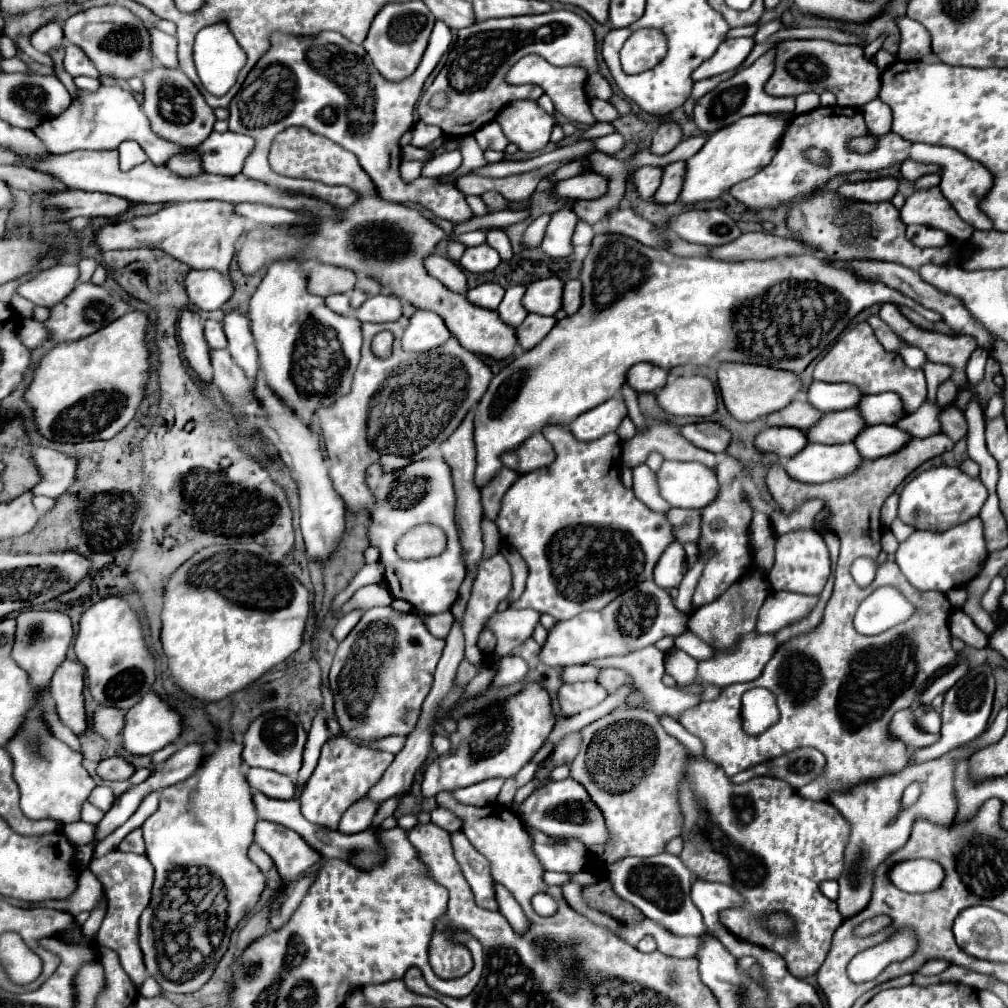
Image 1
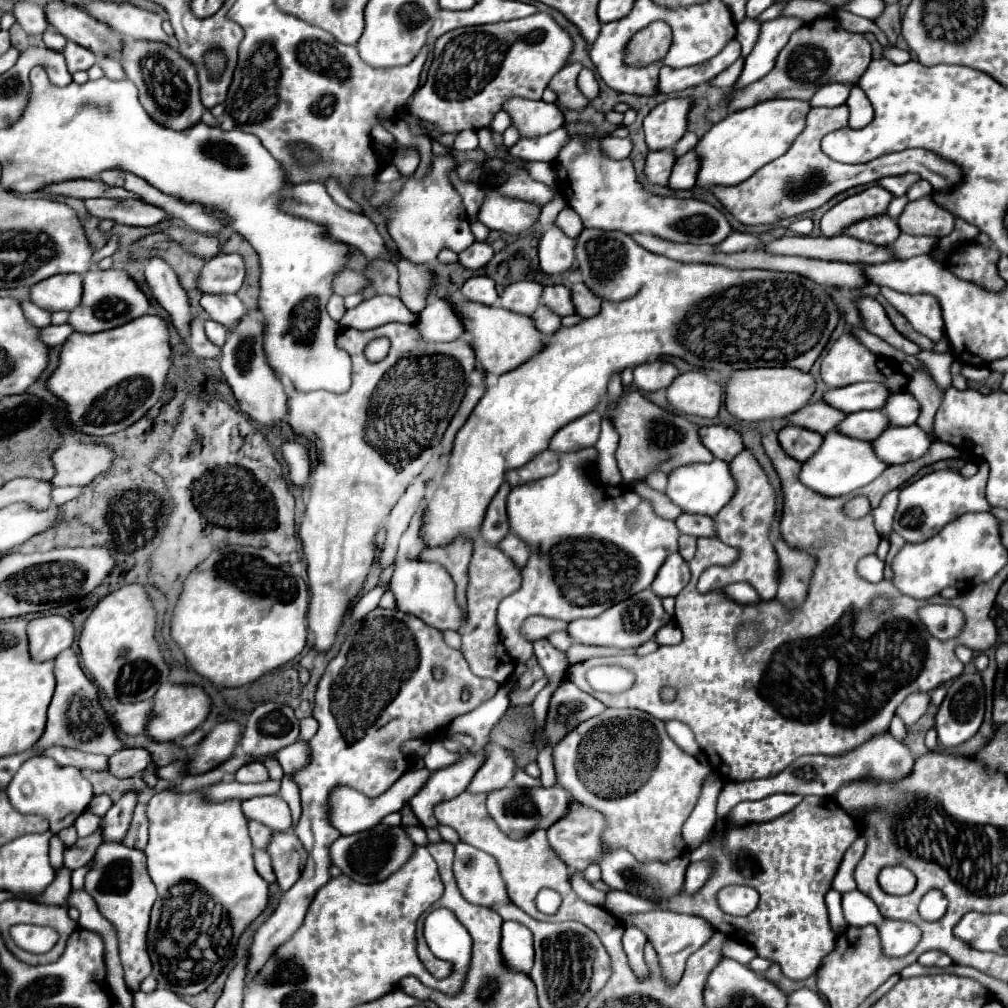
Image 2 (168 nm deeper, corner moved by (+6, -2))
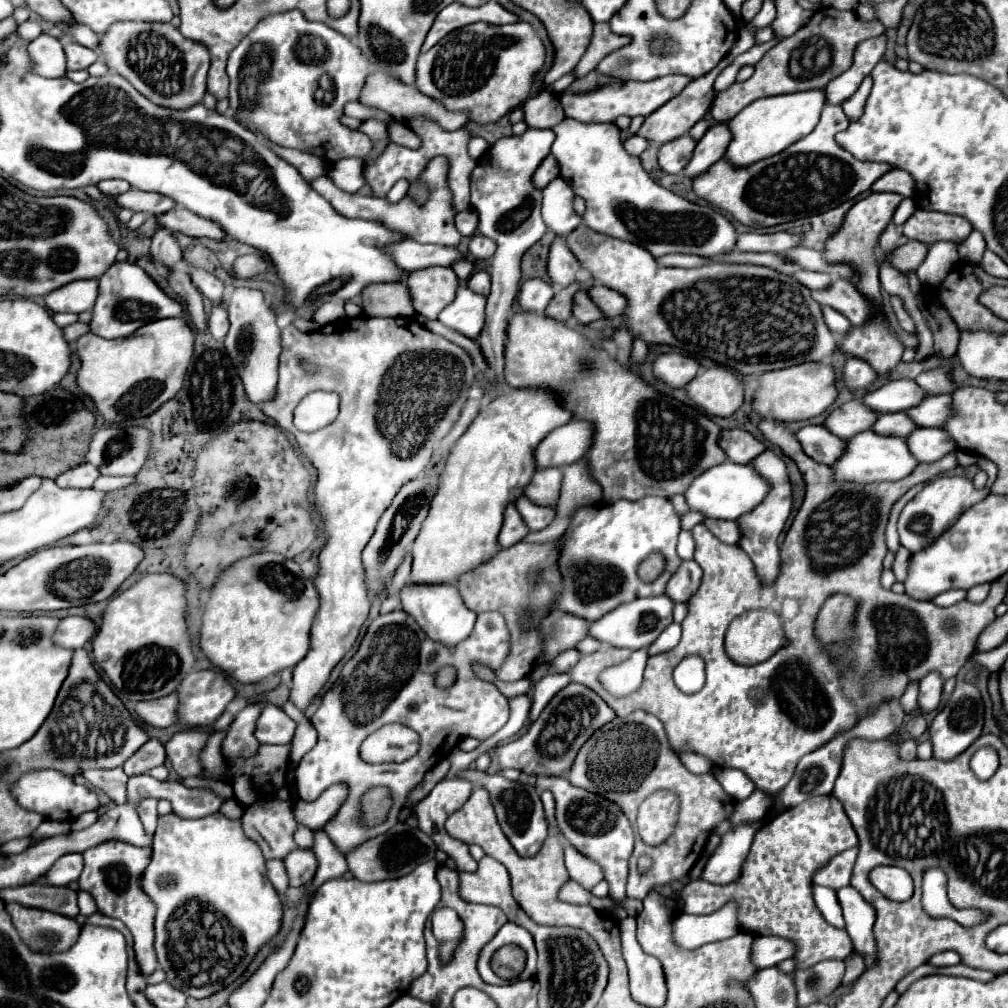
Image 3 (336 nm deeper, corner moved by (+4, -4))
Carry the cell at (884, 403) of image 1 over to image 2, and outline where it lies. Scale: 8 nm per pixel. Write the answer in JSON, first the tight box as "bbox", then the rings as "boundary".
{"bbox":[884,391,920,427],"boundary":[[[908,391],[892,393],[884,405],[884,413],[886,413],[890,425],[902,425],[902,427],[916,423],[918,409],[920,409],[918,401]]]}

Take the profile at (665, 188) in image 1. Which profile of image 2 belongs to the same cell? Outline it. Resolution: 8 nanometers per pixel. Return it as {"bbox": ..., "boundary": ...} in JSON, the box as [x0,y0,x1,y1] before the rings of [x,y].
{"bbox":[668,151,698,191],"boundary":[[[690,151],[690,153],[676,159],[668,187],[674,191],[692,189],[696,183],[696,173],[698,173],[698,157],[694,151]]]}

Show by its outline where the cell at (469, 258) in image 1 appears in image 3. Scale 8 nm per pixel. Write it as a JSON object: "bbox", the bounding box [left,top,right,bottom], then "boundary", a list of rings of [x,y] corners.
{"bbox":[468,233,496,259],"boundary":[[[474,233],[470,237],[468,249],[470,249],[470,255],[474,259],[490,259],[494,255],[494,251],[496,251],[496,243],[492,239],[480,235],[480,233]]]}

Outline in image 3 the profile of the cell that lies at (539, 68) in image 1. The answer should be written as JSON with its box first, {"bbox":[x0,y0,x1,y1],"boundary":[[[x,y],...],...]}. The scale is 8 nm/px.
{"bbox":[576,23,628,75],"boundary":[[[594,23],[590,45],[588,45],[584,57],[580,59],[580,63],[576,65],[576,75],[586,75],[586,73],[592,71],[606,55],[610,55],[612,51],[620,49],[624,43],[628,43],[628,37],[618,37],[618,35],[614,35],[608,23]]]}

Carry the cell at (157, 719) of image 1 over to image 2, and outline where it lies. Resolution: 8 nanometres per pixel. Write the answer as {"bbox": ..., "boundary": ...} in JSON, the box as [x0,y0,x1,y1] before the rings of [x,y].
{"bbox":[146,683,210,743],"boundary":[[[164,683],[152,697],[152,713],[146,725],[146,735],[158,743],[176,741],[178,737],[192,733],[206,719],[208,711],[210,711],[210,699],[200,687],[194,685],[182,687],[182,685]]]}

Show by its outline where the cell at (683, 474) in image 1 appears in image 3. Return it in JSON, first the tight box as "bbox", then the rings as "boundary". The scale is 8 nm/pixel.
{"bbox":[684,459,770,521],"boundary":[[[726,459],[722,465],[712,467],[706,473],[702,473],[690,485],[690,489],[684,495],[686,495],[686,501],[688,501],[690,509],[700,511],[706,517],[736,521],[744,513],[748,513],[754,507],[758,507],[758,503],[764,501],[764,497],[768,495],[768,491],[770,491],[770,483],[768,483],[768,479],[764,479],[764,475],[760,475],[750,465],[732,463],[732,461]]]}

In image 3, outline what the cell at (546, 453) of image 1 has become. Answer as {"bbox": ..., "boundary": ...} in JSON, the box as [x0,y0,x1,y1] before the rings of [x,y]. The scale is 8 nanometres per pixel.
{"bbox":[524,467,562,507],"boundary":[[[556,467],[538,469],[530,485],[524,489],[524,495],[538,505],[556,507],[560,497],[560,485],[562,485],[562,469]]]}

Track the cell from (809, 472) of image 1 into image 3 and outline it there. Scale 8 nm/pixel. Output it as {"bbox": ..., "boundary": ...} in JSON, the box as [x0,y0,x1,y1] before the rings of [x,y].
{"bbox":[834,431,918,483],"boundary":[[[864,431],[852,439],[848,439],[848,449],[842,459],[834,465],[838,481],[858,481],[858,483],[872,483],[872,481],[896,481],[904,479],[918,467],[918,459],[908,449],[904,437],[884,437],[876,435],[874,431]]]}

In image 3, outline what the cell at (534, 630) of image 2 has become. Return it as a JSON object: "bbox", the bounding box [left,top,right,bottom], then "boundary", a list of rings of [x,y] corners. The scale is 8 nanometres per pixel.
{"bbox":[538,611,588,663],"boundary":[[[552,611],[542,621],[542,635],[546,641],[546,657],[538,659],[538,663],[552,661],[560,653],[574,649],[582,639],[586,639],[588,621],[578,619],[576,615],[568,615],[566,611]]]}

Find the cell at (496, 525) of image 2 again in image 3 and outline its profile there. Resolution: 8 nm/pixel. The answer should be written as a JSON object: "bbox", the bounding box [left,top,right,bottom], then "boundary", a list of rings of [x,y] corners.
{"bbox":[498,503,530,547],"boundary":[[[514,503],[508,505],[506,515],[504,515],[504,525],[502,525],[502,531],[500,531],[500,537],[498,537],[500,545],[502,545],[502,547],[512,547],[514,543],[522,541],[524,535],[528,535],[528,533],[530,533],[530,529],[528,529],[526,523],[522,521],[522,517],[520,517],[520,513],[516,511]]]}

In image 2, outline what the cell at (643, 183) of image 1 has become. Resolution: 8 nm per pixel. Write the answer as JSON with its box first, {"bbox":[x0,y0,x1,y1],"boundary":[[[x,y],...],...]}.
{"bbox":[644,149,674,185],"boundary":[[[672,149],[648,153],[646,167],[644,167],[648,183],[652,183],[652,185],[666,185],[668,177],[670,177],[670,171],[672,171],[672,165],[674,165]]]}

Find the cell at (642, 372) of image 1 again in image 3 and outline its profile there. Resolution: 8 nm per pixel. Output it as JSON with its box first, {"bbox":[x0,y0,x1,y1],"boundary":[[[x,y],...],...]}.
{"bbox":[654,353,698,387],"boundary":[[[664,353],[654,363],[654,375],[670,387],[686,387],[698,373],[698,359],[682,353]]]}

